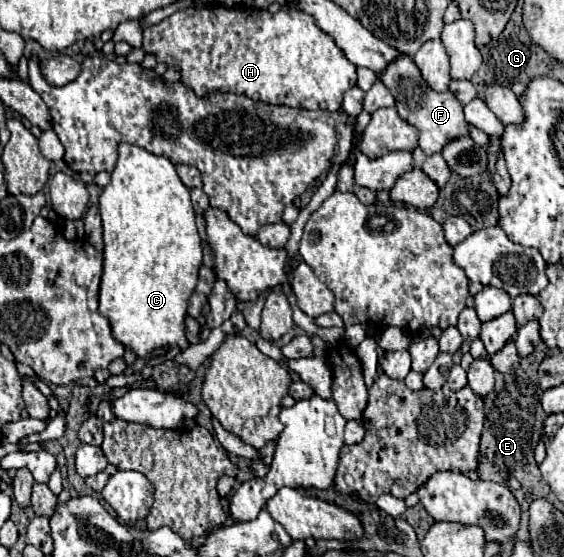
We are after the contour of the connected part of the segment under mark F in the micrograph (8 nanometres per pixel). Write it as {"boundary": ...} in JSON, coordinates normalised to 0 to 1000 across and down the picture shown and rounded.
{"boundary":[[[723,99],[695,110],[688,117],[688,127],[681,127],[681,135],[674,135],[674,142],[691,160],[691,167],[699,171],[706,206],[713,214],[720,214],[723,221],[730,221],[745,235],[745,264],[755,278],[784,275],[784,268],[798,253],[833,242],[833,228],[823,214],[819,185],[798,163],[791,163],[791,167],[766,163]]]}

